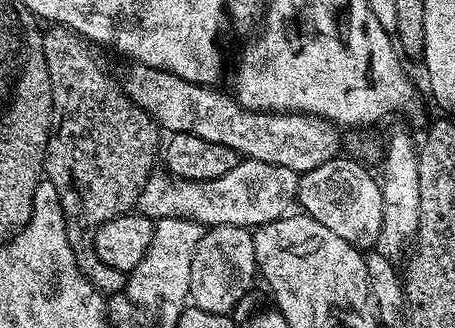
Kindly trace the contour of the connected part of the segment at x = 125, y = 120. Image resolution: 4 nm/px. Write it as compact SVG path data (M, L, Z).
M48 27L43 30L42 51L46 55L46 67L50 71L52 84L52 130L48 136L48 146L44 156L46 179L54 183L62 203L62 215L66 219L66 239L74 251L74 263L78 271L99 293L111 295L125 292L126 275L114 267L106 267L98 259L94 231L102 223L137 208L140 193L154 172L152 164L158 161L162 149L162 130L157 121L130 100L124 86L115 81L100 66L100 61L91 53L89 42L78 33L63 27Z

